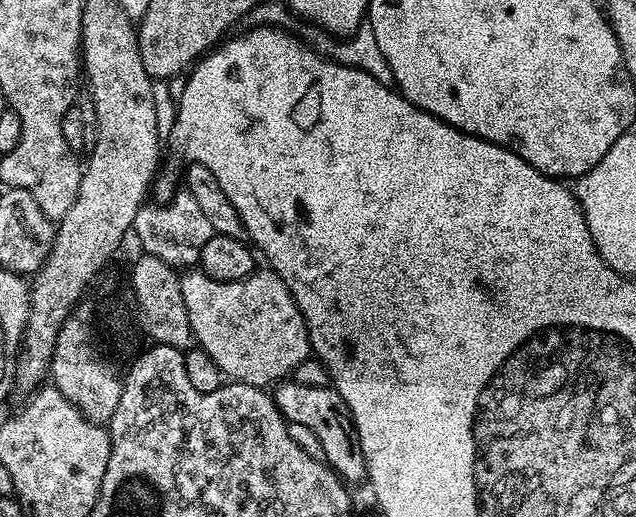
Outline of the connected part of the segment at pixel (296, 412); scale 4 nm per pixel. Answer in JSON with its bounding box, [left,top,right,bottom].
[271,378,367,485]

